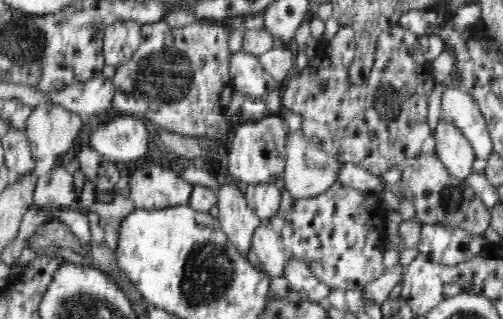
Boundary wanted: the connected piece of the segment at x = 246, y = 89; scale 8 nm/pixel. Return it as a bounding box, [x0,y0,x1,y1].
[230,50,282,99]

